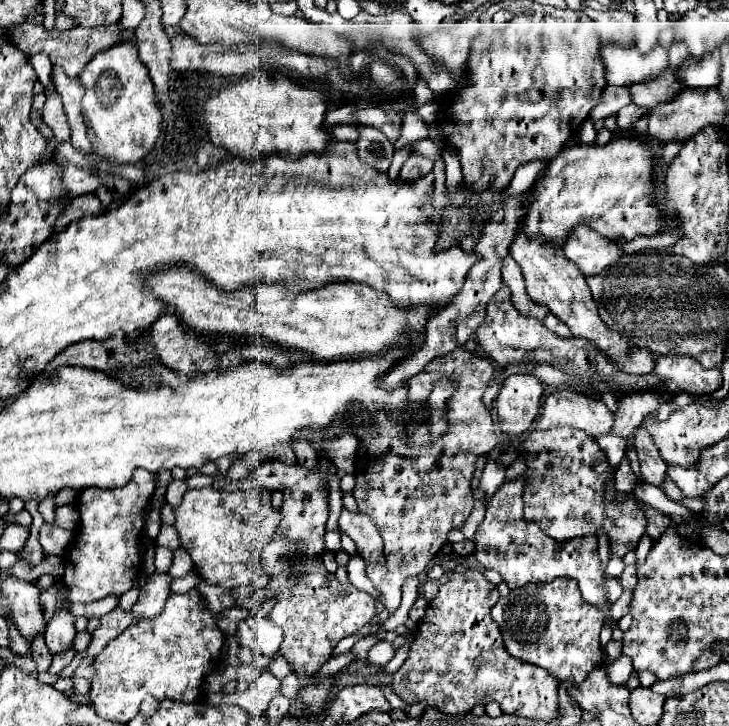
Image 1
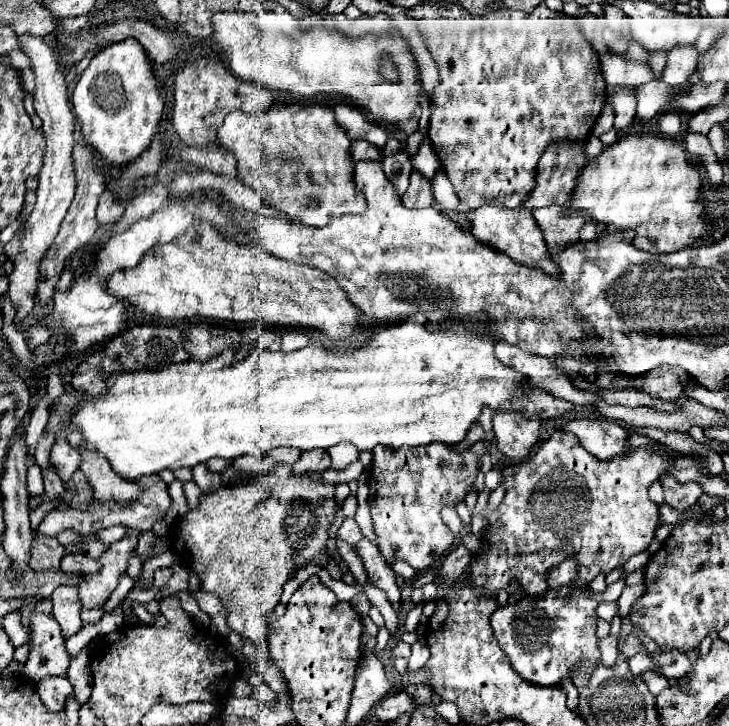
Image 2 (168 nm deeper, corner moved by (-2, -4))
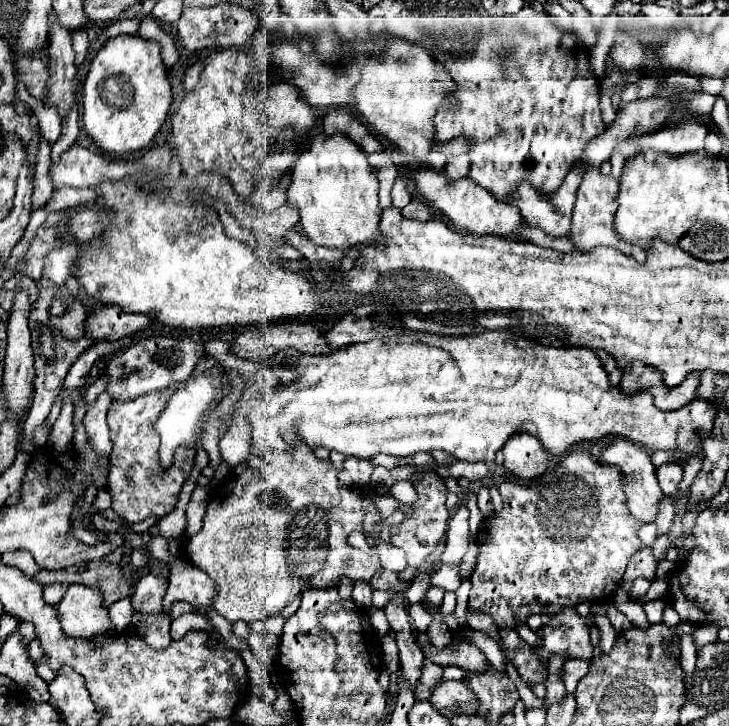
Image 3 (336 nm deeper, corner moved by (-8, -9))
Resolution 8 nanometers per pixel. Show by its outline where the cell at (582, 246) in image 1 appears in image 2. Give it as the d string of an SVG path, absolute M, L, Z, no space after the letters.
M557 205L535 209L533 217L545 235L551 255L561 253L565 245L579 241L579 231L585 225L585 217L581 213L565 213Z

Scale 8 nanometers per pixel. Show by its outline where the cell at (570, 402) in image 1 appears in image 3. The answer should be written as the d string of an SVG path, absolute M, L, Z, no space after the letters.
M615 438L601 454L601 462L617 466L621 474L627 474L627 482L625 482L625 494L627 494L627 506L629 512L635 520L639 522L655 522L657 514L659 514L659 502L665 498L665 494L659 490L657 478L655 478L655 468L649 460L649 454L639 446L633 444L629 440L623 438Z

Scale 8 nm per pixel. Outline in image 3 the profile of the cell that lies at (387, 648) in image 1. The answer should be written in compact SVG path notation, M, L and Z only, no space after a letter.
M425 659L423 668L421 670L422 675L420 682L431 688L435 688L439 685L439 680L442 677L442 667Z

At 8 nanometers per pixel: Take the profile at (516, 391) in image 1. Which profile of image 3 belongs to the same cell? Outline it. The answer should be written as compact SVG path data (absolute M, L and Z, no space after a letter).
M515 434L505 444L503 454L509 474L525 482L535 482L535 478L543 476L549 464L549 454L531 434Z

